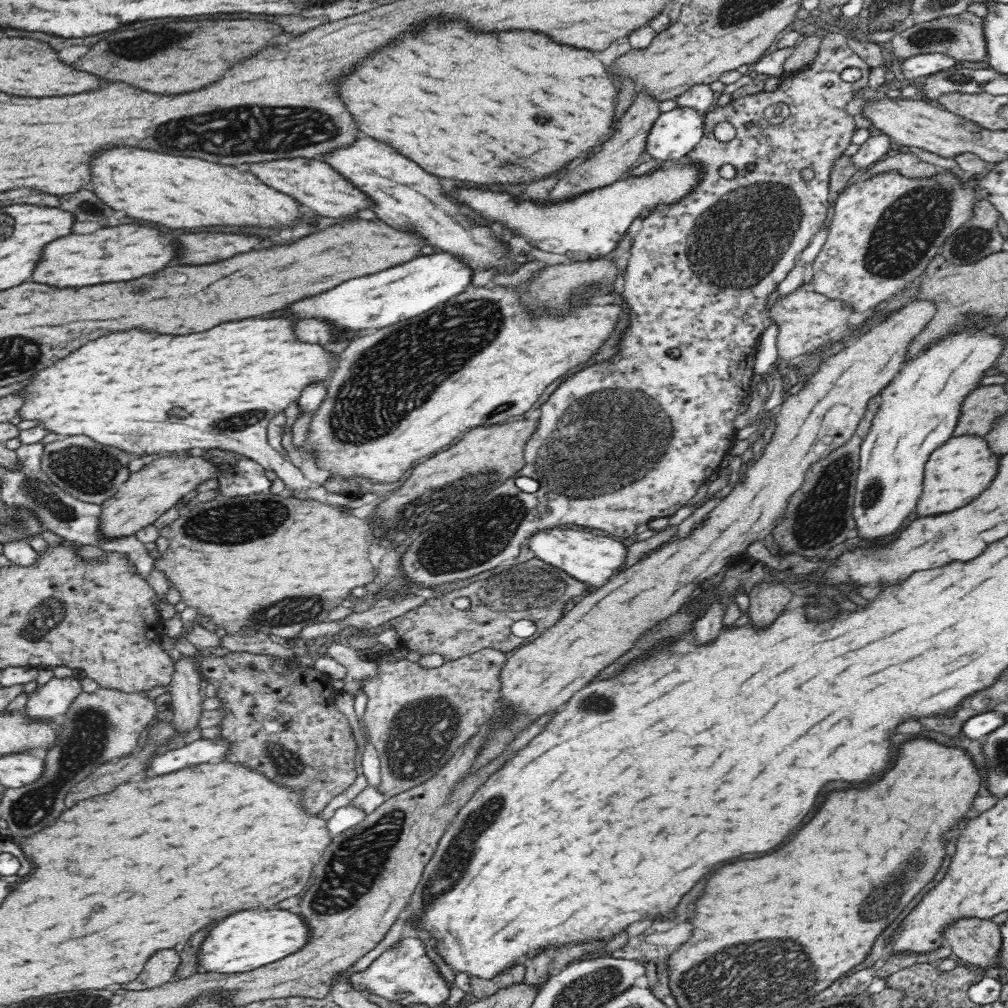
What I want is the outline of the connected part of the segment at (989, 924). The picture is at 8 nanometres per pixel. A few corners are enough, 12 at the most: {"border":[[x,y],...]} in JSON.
{"border":[[960,918],[943,939],[964,965],[998,966],[992,919]]}

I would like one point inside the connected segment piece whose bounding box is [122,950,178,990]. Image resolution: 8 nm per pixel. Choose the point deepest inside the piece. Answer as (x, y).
(160, 967)

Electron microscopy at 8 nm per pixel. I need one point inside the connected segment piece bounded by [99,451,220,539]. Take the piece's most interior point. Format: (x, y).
(154, 489)

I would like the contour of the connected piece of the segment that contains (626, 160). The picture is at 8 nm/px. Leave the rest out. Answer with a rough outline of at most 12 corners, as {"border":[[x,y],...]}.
{"border":[[646,91],[618,132],[584,164],[568,170],[548,200],[564,200],[622,179],[646,150],[661,114]]}

